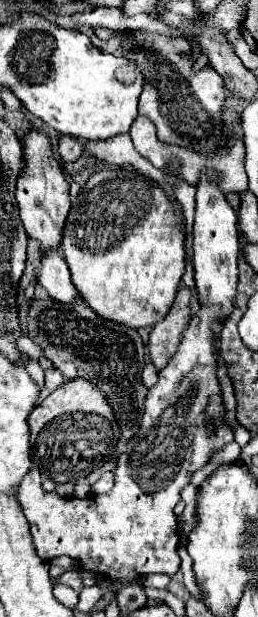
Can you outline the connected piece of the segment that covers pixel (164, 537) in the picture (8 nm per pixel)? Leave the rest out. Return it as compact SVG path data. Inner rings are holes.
M201 169L201 177L195 185L197 207L195 207L195 225L193 225L193 269L195 269L195 283L199 291L201 309L195 319L189 321L179 351L175 359L171 359L169 367L159 373L159 381L149 389L145 399L145 413L139 431L127 443L125 451L117 457L115 469L115 487L107 495L89 495L85 499L75 497L59 497L55 491L47 493L41 489L41 473L39 469L31 469L23 483L17 489L17 499L21 509L31 525L33 547L37 555L45 561L53 557L67 555L77 561L83 571L93 573L99 579L107 581L123 581L131 583L135 579L143 579L151 573L165 573L175 575L179 571L181 557L177 555L177 517L173 507L179 503L179 493L185 485L189 485L191 475L203 467L215 451L223 445L233 441L233 431L225 423L225 407L221 405L221 389L215 375L215 331L221 319L233 309L235 291L237 291L237 255L239 255L239 229L237 229L237 215L227 201L225 191L221 189L221 177L217 169ZM205 419L213 419L213 437Z

